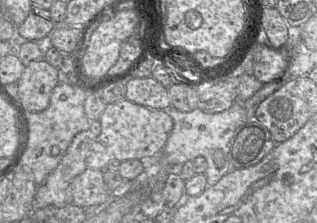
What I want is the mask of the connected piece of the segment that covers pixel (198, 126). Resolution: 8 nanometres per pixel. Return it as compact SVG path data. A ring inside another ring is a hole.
M235 102L229 109L219 113L207 113L199 108L183 112L171 105L160 110L165 110L173 120L173 129L159 155L160 162L172 169L177 169L183 163L202 156L207 162L204 174L209 186L216 184L231 171L230 141L235 132L248 120L248 112L244 108L244 102Z

